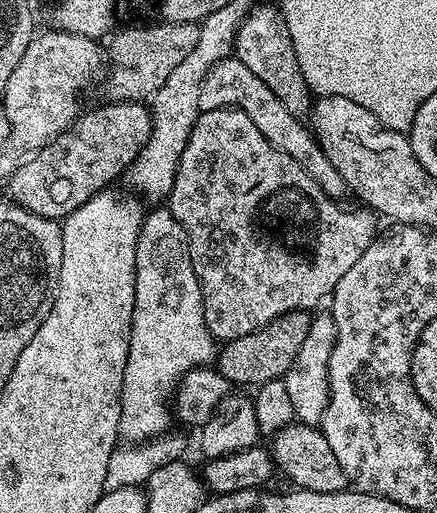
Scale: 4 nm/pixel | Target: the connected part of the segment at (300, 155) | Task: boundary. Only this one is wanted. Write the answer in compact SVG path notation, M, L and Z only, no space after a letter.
M230 55L219 63L215 63L215 67L207 71L199 87L201 113L227 108L243 110L247 119L251 119L251 123L255 123L255 127L263 131L263 135L275 148L291 155L291 159L301 163L301 166L313 176L315 183L319 183L319 187L328 197L341 199L341 196L346 196L347 190L343 175L339 175L339 171L331 167L331 159L327 159L317 138L307 128L306 122L296 117L291 111L287 111L287 107L283 107L283 103L275 99L275 91L271 91L271 87L267 87L267 83L263 83L259 75L253 74L236 55Z

